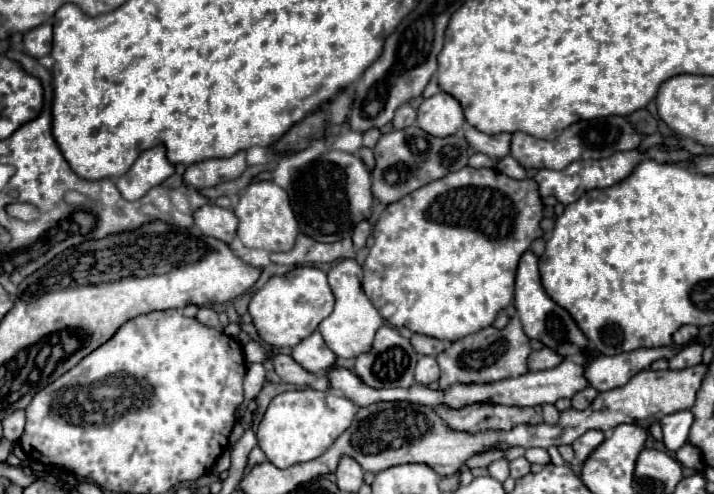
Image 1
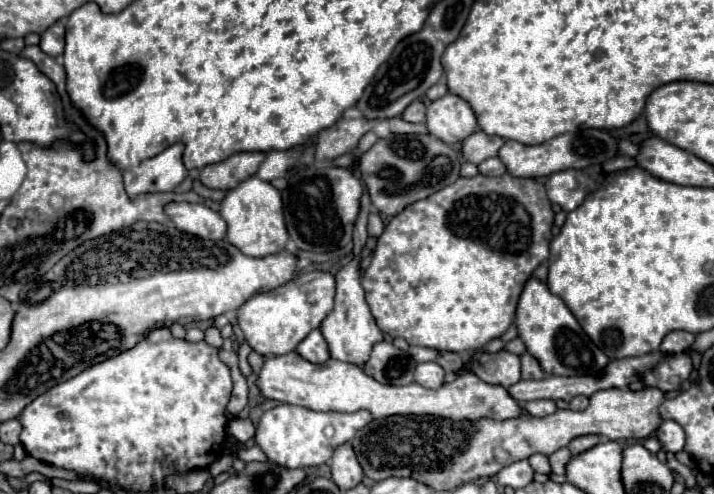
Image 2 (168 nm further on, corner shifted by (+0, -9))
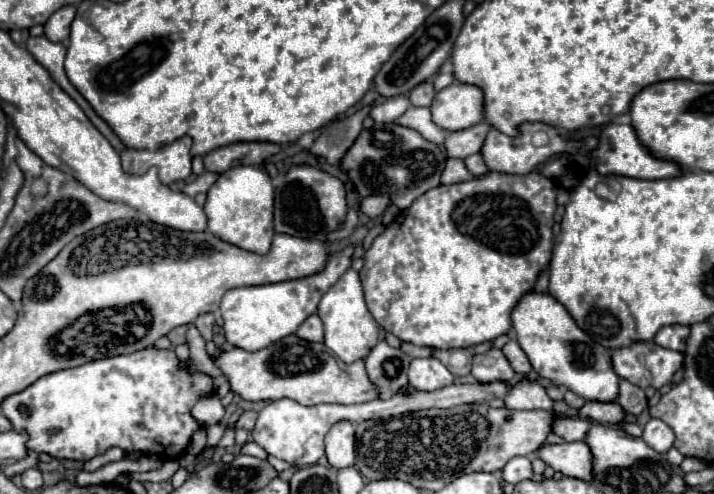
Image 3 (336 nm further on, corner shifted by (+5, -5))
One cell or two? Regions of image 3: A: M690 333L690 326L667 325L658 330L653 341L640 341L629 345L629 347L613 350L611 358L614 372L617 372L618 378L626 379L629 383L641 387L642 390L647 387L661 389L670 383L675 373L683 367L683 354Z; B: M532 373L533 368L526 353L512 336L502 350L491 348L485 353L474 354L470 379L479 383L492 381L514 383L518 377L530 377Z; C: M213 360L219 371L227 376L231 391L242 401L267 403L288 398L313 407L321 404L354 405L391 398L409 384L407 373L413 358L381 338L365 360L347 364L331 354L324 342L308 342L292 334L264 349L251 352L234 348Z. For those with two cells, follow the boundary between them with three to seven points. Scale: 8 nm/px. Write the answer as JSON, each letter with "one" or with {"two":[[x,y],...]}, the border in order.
{"A":{"two":[[653,339],[657,344],[665,348],[671,348],[683,353]]},"B":{"two":[[501,350],[509,363],[518,376]]},"C":{"two":[[365,360],[365,373],[376,387],[379,398]]}}

